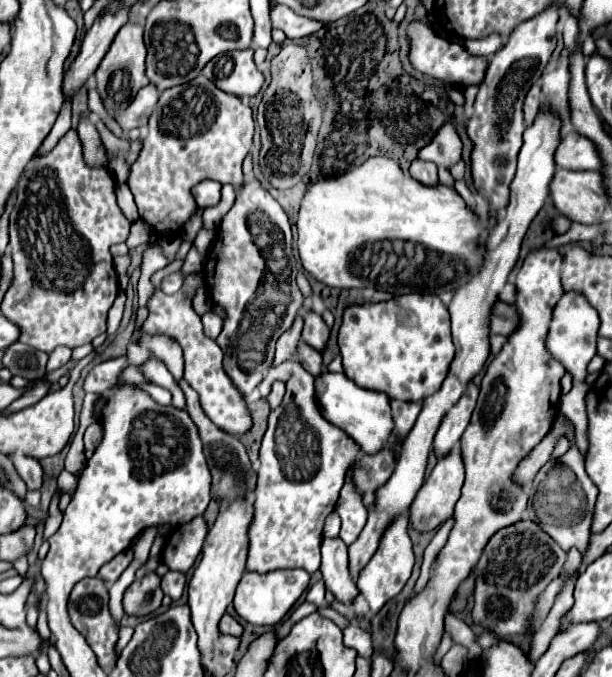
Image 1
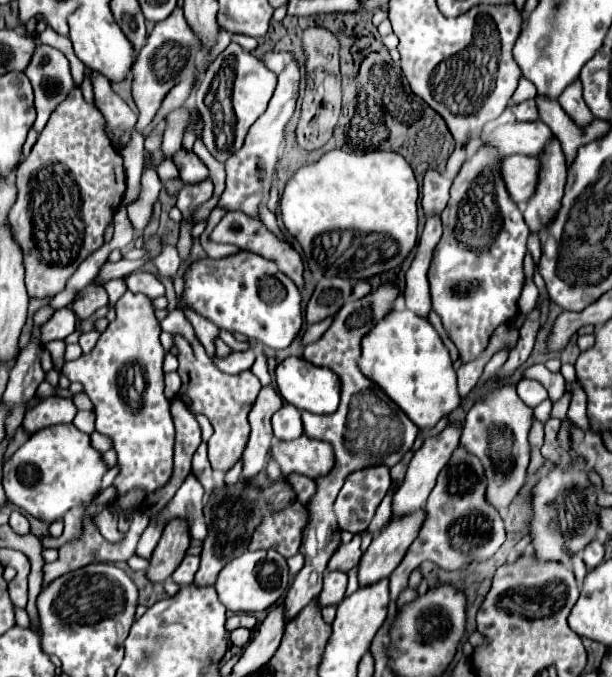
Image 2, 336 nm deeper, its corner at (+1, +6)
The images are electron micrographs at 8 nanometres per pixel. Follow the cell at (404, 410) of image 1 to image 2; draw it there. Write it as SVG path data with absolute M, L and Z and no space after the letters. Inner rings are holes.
M367 467L351 473L335 501L339 527L355 535L365 531L389 485L391 477L387 467Z

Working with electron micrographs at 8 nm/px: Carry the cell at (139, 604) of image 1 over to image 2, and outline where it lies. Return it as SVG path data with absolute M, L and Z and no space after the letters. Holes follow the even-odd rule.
M171 519L165 525L163 537L153 551L151 565L147 571L147 577L155 583L163 583L183 561L185 551L189 547L189 521L187 519Z

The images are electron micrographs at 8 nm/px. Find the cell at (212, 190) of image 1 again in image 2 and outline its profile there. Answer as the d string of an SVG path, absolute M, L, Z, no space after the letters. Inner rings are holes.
M183 147L175 151L173 163L177 165L183 183L199 183L209 177L209 169L205 167L205 163L193 151L185 151Z

